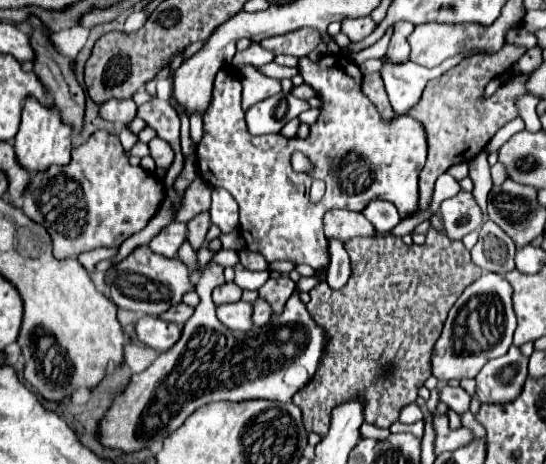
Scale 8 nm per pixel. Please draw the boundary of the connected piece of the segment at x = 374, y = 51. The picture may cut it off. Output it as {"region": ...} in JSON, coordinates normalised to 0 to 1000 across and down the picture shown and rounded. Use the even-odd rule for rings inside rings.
{"region":[[[716,56],[703,78],[690,88],[685,97],[665,106],[663,110],[647,116],[641,123],[652,140],[659,142],[667,131],[674,131],[674,127],[700,127],[709,112],[712,88],[716,84],[716,69],[720,69],[720,56]]]}

